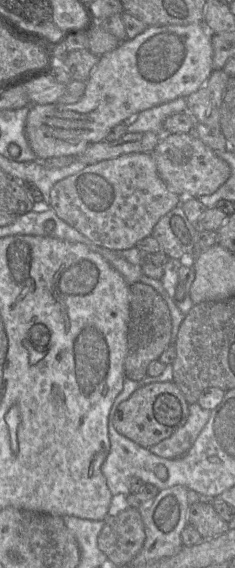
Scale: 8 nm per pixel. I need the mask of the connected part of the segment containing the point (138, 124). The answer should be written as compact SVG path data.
M181 97L144 110L128 122L127 133L152 131L159 135L165 135L165 119L184 111L187 111L187 102L185 98Z

